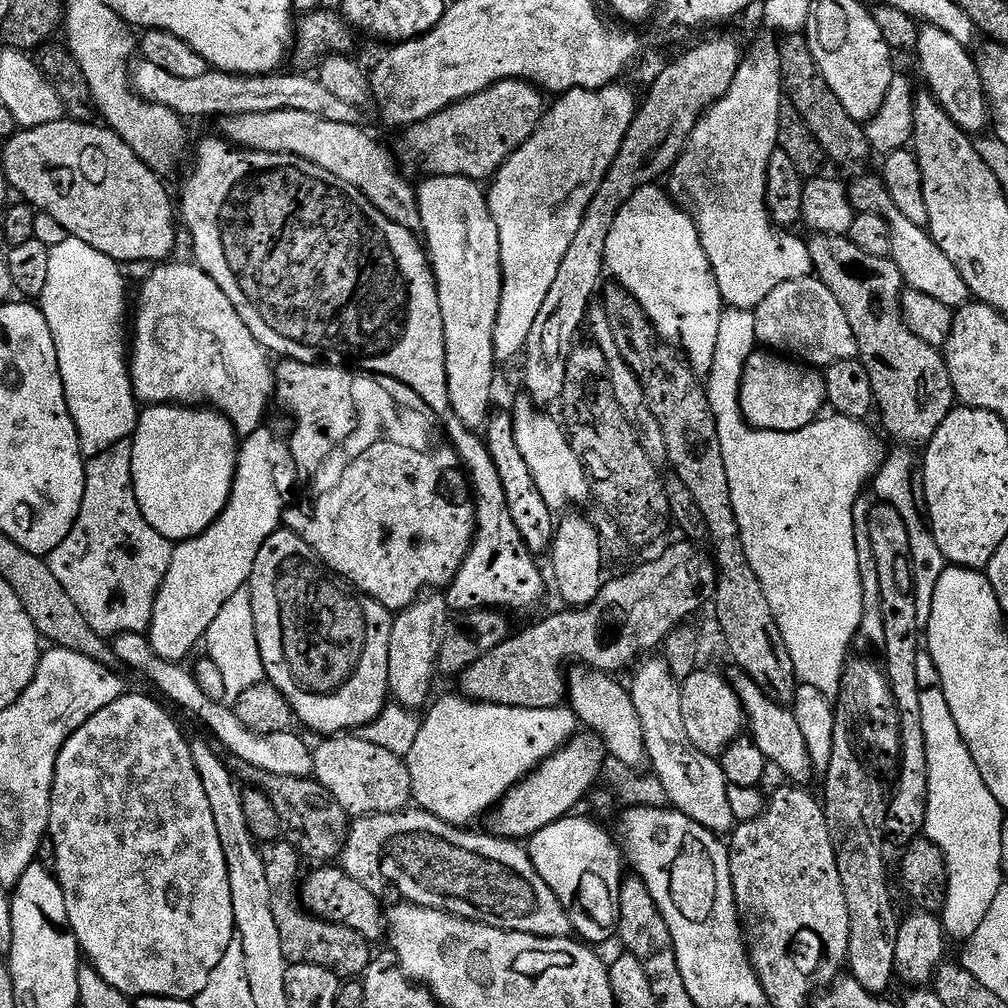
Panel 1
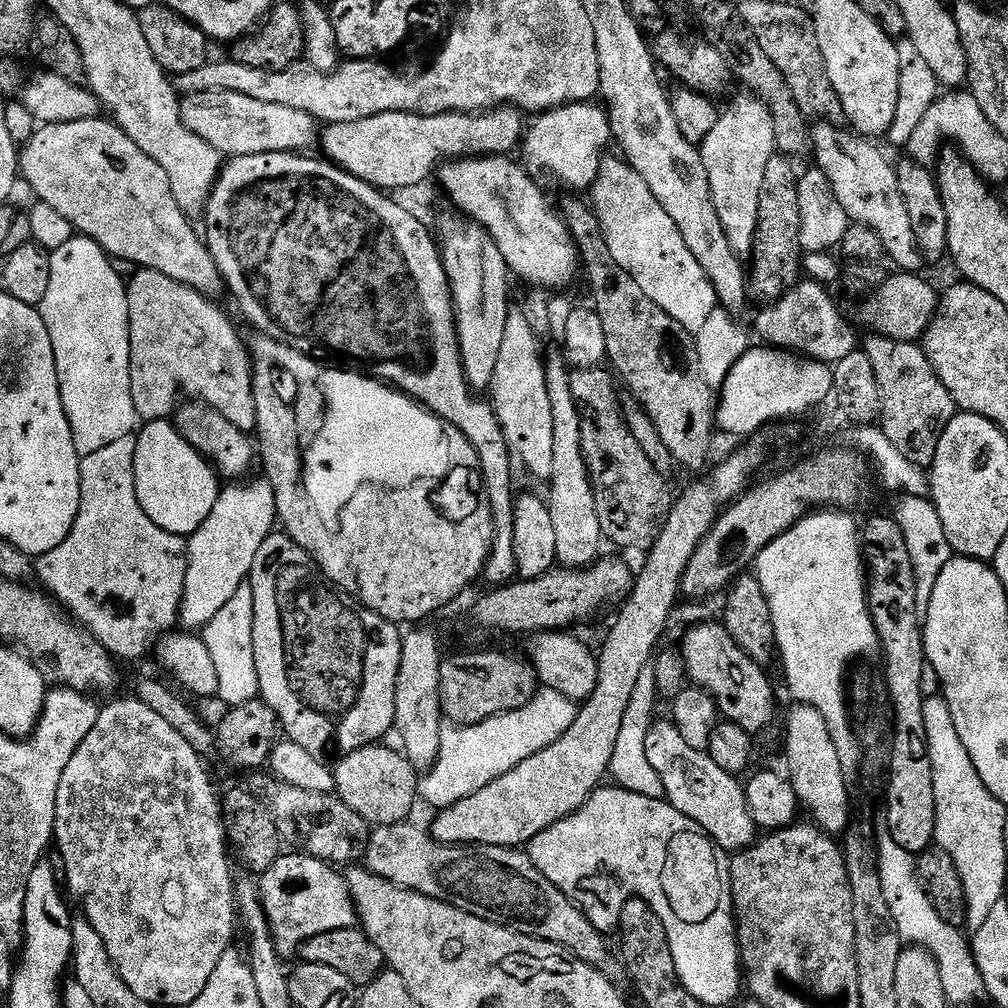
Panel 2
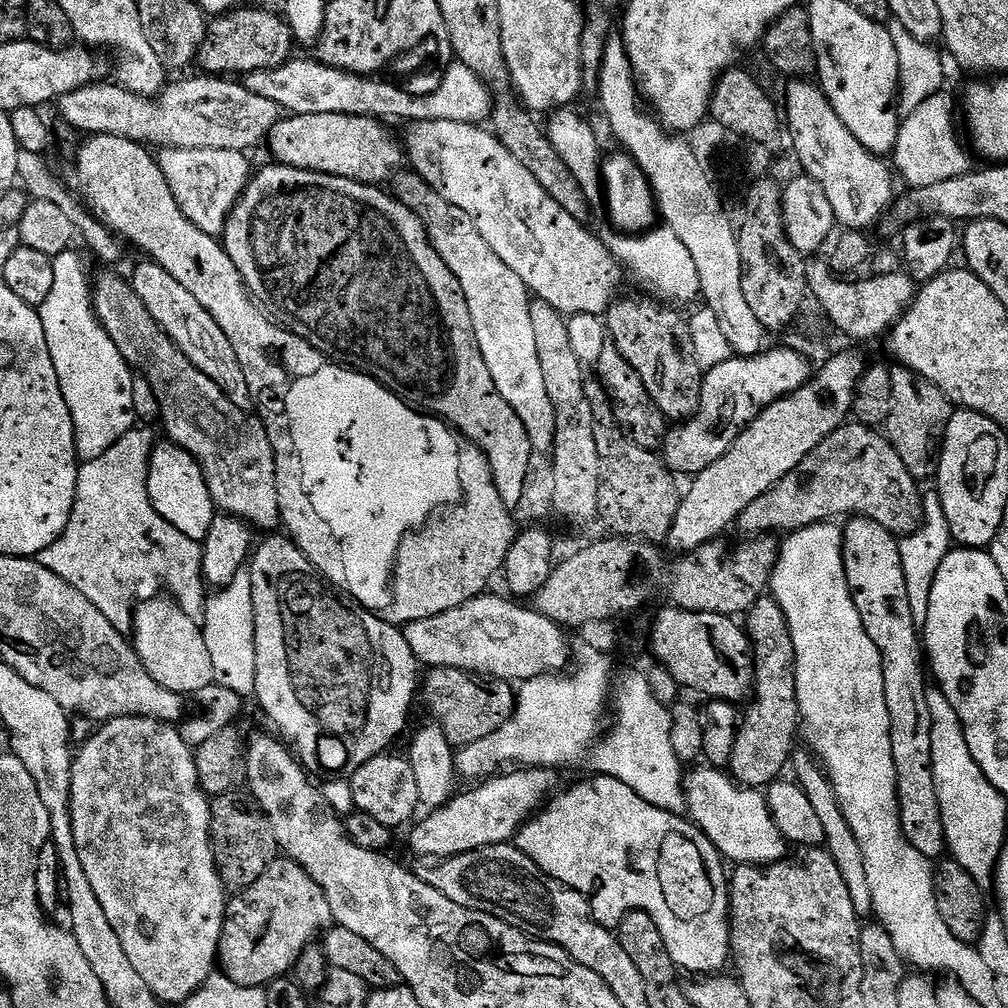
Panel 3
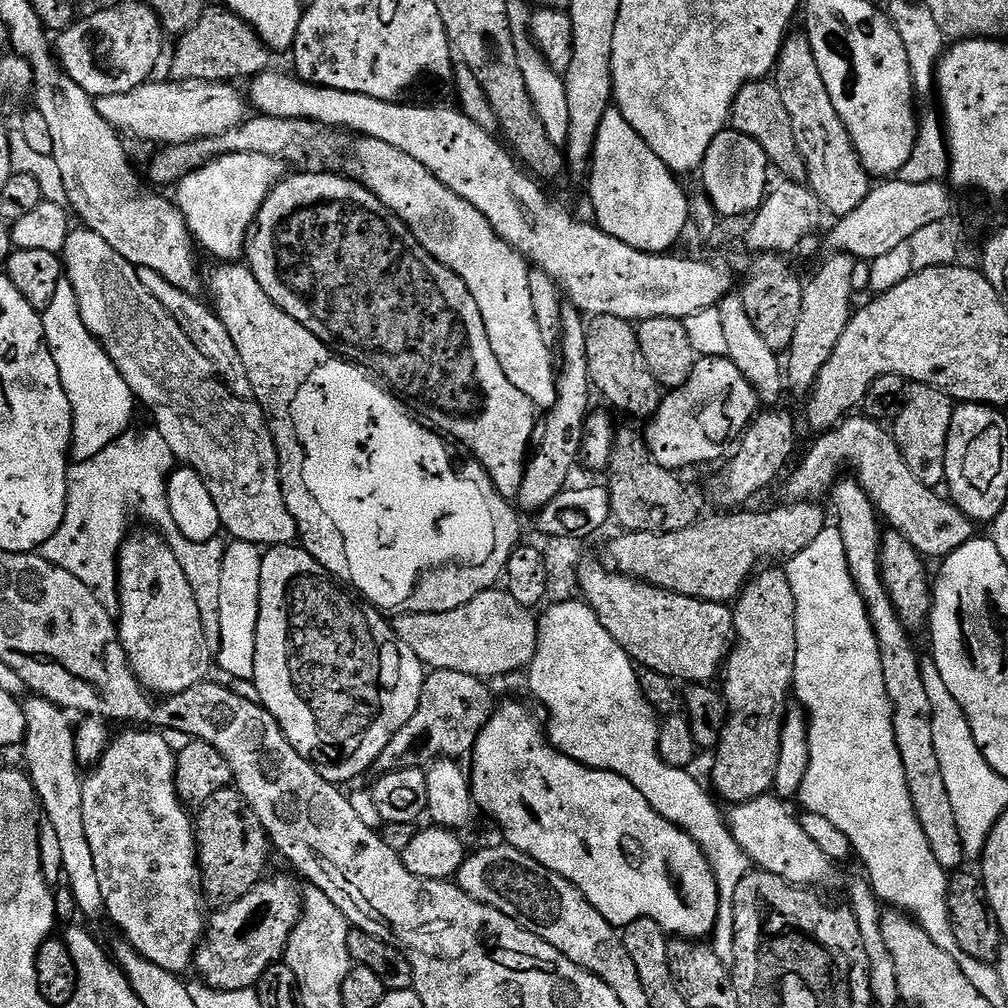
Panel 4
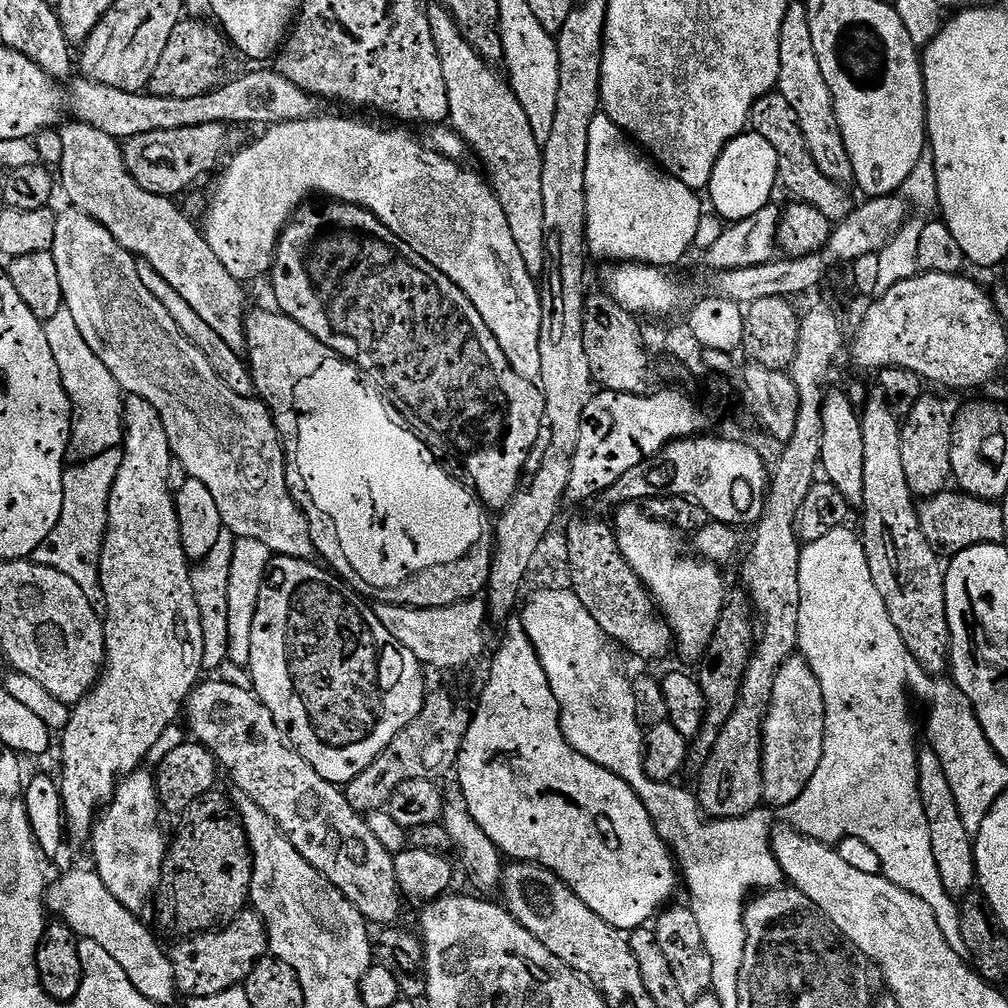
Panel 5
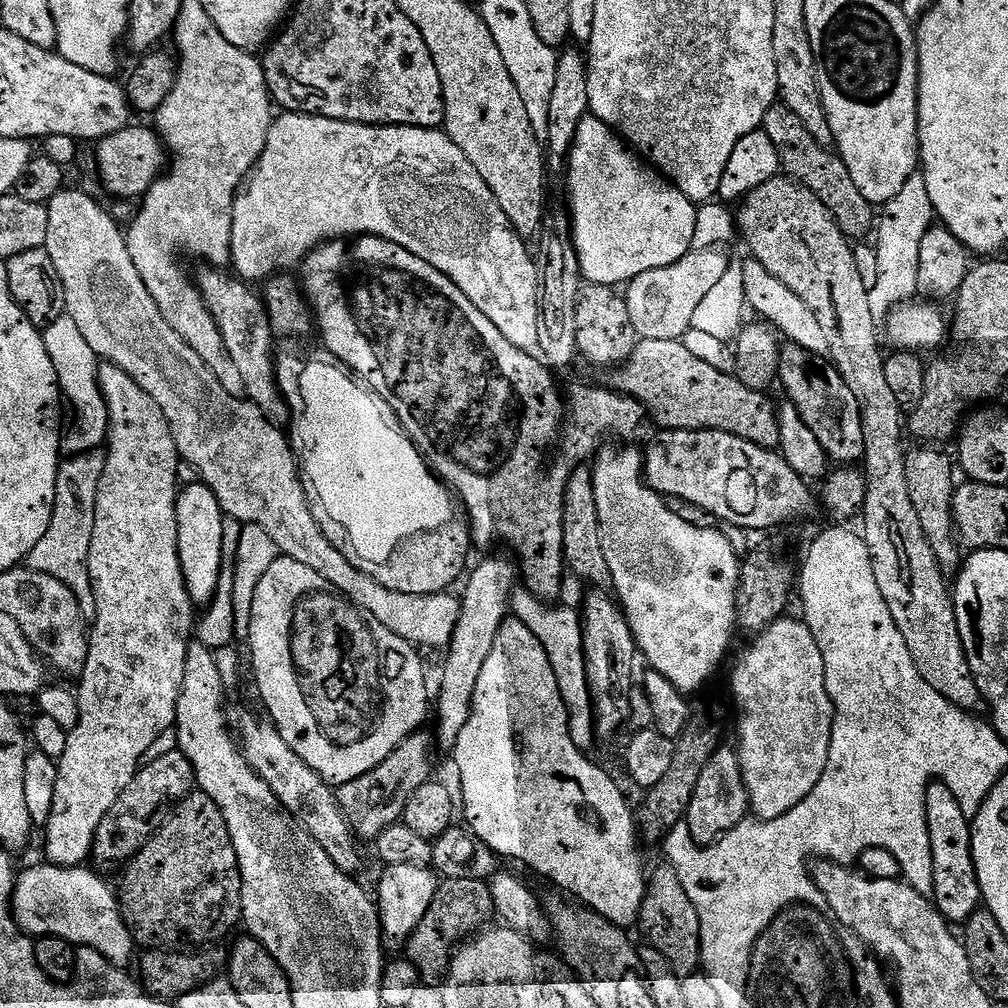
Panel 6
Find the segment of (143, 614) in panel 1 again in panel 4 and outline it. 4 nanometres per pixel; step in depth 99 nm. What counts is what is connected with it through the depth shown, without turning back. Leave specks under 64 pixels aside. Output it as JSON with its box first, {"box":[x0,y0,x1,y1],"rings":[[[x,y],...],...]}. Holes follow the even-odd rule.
{"box":[38,426,226,638],"rings":[[[148,426],[145,432],[129,430],[117,438],[102,454],[86,458],[86,462],[75,462],[68,469],[68,493],[66,514],[62,526],[38,549],[46,562],[74,574],[109,610],[118,604],[118,557],[120,547],[129,535],[128,511],[140,504],[140,516],[145,525],[159,531],[172,547],[186,578],[194,590],[198,602],[198,614],[202,614],[202,626],[210,638],[219,637],[220,611],[218,602],[222,594],[222,558],[226,547],[223,539],[210,542],[190,542],[168,513],[168,460],[172,456],[166,438]]]}

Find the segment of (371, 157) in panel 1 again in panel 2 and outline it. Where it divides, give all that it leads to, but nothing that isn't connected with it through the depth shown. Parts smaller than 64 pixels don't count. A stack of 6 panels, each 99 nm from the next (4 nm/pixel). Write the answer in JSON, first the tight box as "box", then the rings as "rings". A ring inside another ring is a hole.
{"box":[180,92,318,158],"rings":[[[203,92],[193,96],[184,96],[180,102],[180,113],[184,125],[198,138],[202,138],[202,142],[214,146],[214,150],[218,150],[224,158],[270,154],[271,152],[296,154],[301,150],[308,150],[308,147],[311,144],[315,145],[318,140],[318,122],[310,114],[302,110],[294,110],[290,106],[274,106],[274,102],[258,102],[258,98],[246,98],[244,94]]]}

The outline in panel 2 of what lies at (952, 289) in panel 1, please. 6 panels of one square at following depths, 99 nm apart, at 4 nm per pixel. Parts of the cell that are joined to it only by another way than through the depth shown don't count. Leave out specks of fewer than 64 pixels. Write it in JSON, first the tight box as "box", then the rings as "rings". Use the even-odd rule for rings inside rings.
{"box":[811,122,922,273],"rings":[[[827,122],[811,125],[811,155],[816,156],[815,167],[830,182],[832,193],[838,202],[842,202],[842,210],[848,215],[849,221],[865,224],[874,230],[874,234],[882,238],[884,256],[892,259],[897,269],[919,273],[922,257],[916,250],[914,230],[910,230],[910,214],[906,214],[906,202],[902,198],[901,177],[897,169],[872,145],[875,143],[871,139],[844,130]]]}

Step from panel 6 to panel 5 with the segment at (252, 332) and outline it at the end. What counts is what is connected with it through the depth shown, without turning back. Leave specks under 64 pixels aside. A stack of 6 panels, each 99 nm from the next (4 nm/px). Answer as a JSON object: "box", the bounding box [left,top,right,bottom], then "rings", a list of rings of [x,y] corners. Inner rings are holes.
{"box":[58,122,250,353],"rings":[[[79,122],[65,123],[59,129],[59,134],[62,138],[62,162],[58,165],[58,184],[62,192],[64,188],[68,195],[67,203],[90,214],[90,218],[102,222],[102,226],[106,226],[106,230],[114,234],[114,238],[123,248],[154,266],[154,270],[158,270],[158,274],[162,274],[162,278],[166,278],[166,282],[170,282],[170,286],[174,286],[174,290],[178,290],[178,294],[182,294],[182,298],[190,302],[194,314],[198,314],[198,318],[202,318],[202,322],[206,322],[206,326],[210,326],[210,330],[214,330],[214,334],[218,334],[218,338],[222,338],[222,342],[226,342],[230,350],[243,353],[248,347],[246,317],[250,312],[248,300],[244,297],[245,285],[236,280],[234,274],[230,274],[230,270],[222,266],[222,262],[218,262],[218,254],[210,250],[210,242],[198,227],[197,221],[195,224],[176,205],[175,199],[142,190],[142,186],[138,186],[136,179],[128,172],[121,141],[110,134],[104,134],[94,126]]]}

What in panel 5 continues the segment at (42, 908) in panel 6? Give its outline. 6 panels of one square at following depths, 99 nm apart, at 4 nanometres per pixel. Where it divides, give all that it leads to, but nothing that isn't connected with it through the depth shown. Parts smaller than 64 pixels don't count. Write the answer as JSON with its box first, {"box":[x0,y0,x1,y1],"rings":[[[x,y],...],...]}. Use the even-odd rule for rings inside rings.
{"box":[46,868,178,1006],"rings":[[[76,868],[73,872],[66,873],[61,880],[56,880],[53,884],[51,881],[46,888],[46,908],[51,915],[52,912],[56,915],[53,917],[69,924],[77,936],[98,942],[98,946],[102,946],[102,950],[106,950],[110,958],[114,958],[114,962],[118,962],[118,966],[126,970],[130,982],[134,982],[136,989],[146,998],[150,998],[150,1002],[164,1006],[178,1000],[174,968],[169,953],[160,949],[160,944],[152,937],[151,930],[140,921],[143,919],[137,913],[126,910],[126,906],[122,906],[122,902],[118,902],[118,898],[114,898],[114,894],[106,890],[106,882],[102,882],[97,872],[89,869],[87,872],[84,868]]]}

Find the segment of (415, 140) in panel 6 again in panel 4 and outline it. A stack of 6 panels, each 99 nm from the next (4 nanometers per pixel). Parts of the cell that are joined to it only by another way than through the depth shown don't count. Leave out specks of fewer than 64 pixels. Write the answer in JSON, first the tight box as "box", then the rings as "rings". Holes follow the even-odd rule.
{"box":[174,139,558,409],"rings":[[[365,139],[361,144],[364,145],[356,152],[360,159],[359,183],[369,188],[412,231],[434,259],[466,282],[466,290],[470,290],[474,302],[478,302],[490,338],[490,350],[494,350],[502,374],[506,374],[510,383],[518,386],[537,409],[552,408],[556,401],[558,372],[552,369],[553,349],[542,338],[538,318],[534,318],[528,261],[498,235],[494,226],[474,210],[466,198],[458,198],[450,186],[442,186],[418,158],[410,158],[410,154],[390,146],[390,142]],[[234,154],[211,160],[204,168],[199,168],[181,180],[175,189],[174,203],[180,209],[188,230],[192,233],[195,243],[204,248],[212,256],[217,256],[220,262],[236,262],[245,255],[248,233],[256,222],[256,215],[266,202],[266,198],[273,188],[284,179],[286,164],[283,160],[276,160],[266,154]]]}

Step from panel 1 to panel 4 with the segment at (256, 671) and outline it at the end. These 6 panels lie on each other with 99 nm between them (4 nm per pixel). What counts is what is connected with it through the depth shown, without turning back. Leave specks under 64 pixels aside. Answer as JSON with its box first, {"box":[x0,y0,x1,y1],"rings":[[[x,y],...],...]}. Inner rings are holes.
{"box":[214,540,264,682],"rings":[[[232,540],[224,549],[224,557],[222,558],[222,594],[220,595],[220,601],[218,602],[218,610],[220,611],[220,634],[218,637],[218,643],[220,643],[220,649],[217,647],[214,652],[214,660],[220,668],[228,676],[233,676],[236,680],[246,680],[246,682],[252,680],[254,674],[254,650],[256,649],[256,631],[258,630],[258,614],[260,613],[260,583],[262,582],[262,558],[264,552],[261,545],[251,544],[245,540]]]}

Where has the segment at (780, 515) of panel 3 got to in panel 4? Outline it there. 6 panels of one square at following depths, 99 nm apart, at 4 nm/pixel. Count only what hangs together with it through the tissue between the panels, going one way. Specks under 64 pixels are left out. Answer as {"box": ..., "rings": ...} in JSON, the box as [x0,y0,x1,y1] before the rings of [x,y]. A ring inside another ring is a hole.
{"box":[788,414,977,557],"rings":[[[852,414],[815,439],[812,449],[805,454],[804,461],[788,480],[789,501],[823,501],[823,496],[825,499],[831,493],[833,484],[843,473],[840,471],[849,468],[852,471],[849,473],[860,481],[862,490],[870,498],[877,513],[887,523],[889,520],[892,523],[889,525],[901,532],[921,557],[946,557],[977,535],[977,525],[966,514],[962,514],[962,510],[951,499],[943,495],[940,497],[939,491],[928,488],[918,478],[914,478],[914,474],[910,474],[910,466],[906,466],[891,431],[883,423],[869,420],[863,414]]]}

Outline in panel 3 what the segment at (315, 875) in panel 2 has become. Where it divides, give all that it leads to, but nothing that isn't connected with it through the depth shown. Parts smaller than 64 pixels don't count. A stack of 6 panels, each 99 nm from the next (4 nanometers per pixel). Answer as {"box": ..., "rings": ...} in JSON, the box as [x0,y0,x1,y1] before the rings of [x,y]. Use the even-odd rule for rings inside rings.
{"box":[219,858,332,988],"rings":[[[278,858],[258,882],[243,888],[227,901],[220,939],[219,971],[230,978],[230,982],[238,982],[238,986],[264,988],[273,980],[287,977],[300,961],[301,954],[313,943],[312,936],[319,937],[332,923],[330,902],[322,886],[298,862]]]}

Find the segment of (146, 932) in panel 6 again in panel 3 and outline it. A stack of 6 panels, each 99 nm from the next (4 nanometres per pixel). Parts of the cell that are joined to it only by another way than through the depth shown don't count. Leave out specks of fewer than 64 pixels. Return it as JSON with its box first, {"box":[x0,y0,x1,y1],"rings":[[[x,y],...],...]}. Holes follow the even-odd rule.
{"box":[211,790,280,894],"rings":[[[237,790],[215,797],[211,801],[212,849],[216,859],[216,868],[220,871],[220,881],[229,893],[235,894],[249,888],[274,861],[278,859],[280,843],[276,841],[274,830],[268,817],[260,811],[260,805],[252,799],[247,791]]]}

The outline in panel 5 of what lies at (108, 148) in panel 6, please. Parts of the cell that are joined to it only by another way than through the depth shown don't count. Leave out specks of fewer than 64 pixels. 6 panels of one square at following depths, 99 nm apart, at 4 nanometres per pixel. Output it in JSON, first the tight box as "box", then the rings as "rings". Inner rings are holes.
{"box":[123,124,241,198],"rings":[[[203,124],[193,128],[154,130],[150,134],[138,134],[123,141],[124,161],[128,172],[136,179],[138,186],[142,186],[142,190],[176,198],[179,197],[179,192],[198,183],[207,172],[214,171],[216,167],[219,169],[237,151],[241,140],[236,132],[239,131],[227,124]]]}

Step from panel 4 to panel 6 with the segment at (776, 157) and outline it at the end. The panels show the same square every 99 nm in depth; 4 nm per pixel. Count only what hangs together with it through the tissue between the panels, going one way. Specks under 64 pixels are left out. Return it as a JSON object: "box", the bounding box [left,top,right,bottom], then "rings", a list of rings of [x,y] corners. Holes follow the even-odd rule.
{"box":[762,102,878,242],"rings":[[[778,102],[766,114],[762,125],[763,132],[768,135],[770,142],[774,142],[774,150],[778,150],[778,158],[780,159],[780,167],[793,180],[799,180],[804,187],[809,188],[817,198],[822,202],[822,206],[826,206],[826,210],[830,210],[830,214],[838,222],[838,230],[842,230],[842,234],[847,236],[849,241],[860,242],[865,238],[871,237],[874,232],[874,225],[878,220],[877,209],[866,198],[862,198],[862,190],[858,190],[858,186],[854,186],[854,178],[850,178],[850,170],[846,170],[846,162],[842,162],[842,158],[835,151],[822,147],[814,138],[814,134],[810,134],[810,130],[806,130],[799,119],[798,114],[790,110],[783,102]]]}

